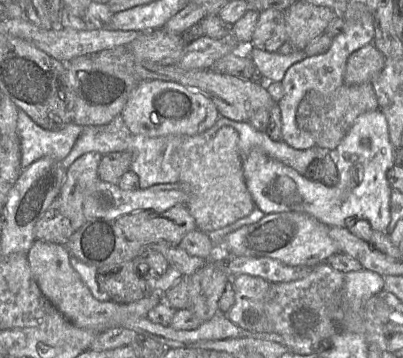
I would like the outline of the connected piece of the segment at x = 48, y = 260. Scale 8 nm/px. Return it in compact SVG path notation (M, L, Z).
M36 239L27 253L31 273L41 293L75 326L104 332L123 327L127 321L147 317L148 312L165 299L164 293L152 293L133 303L101 302L93 297L80 275L70 264L70 254L65 246Z

